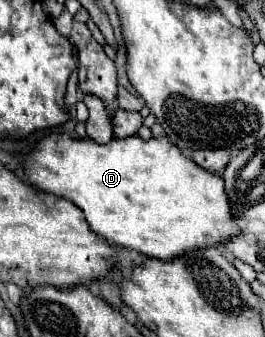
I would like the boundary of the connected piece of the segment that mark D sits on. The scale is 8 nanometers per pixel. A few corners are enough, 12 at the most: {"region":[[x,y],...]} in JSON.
{"region":[[54,133],[22,165],[94,233],[168,261],[238,235],[168,139]]}

